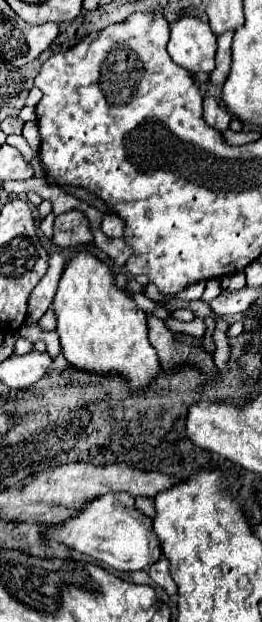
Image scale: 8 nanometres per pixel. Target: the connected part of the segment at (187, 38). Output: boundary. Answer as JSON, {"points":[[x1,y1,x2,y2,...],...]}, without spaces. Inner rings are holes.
{"points":[[184,16,170,24,170,58,188,72,212,72,216,34,196,16]]}

